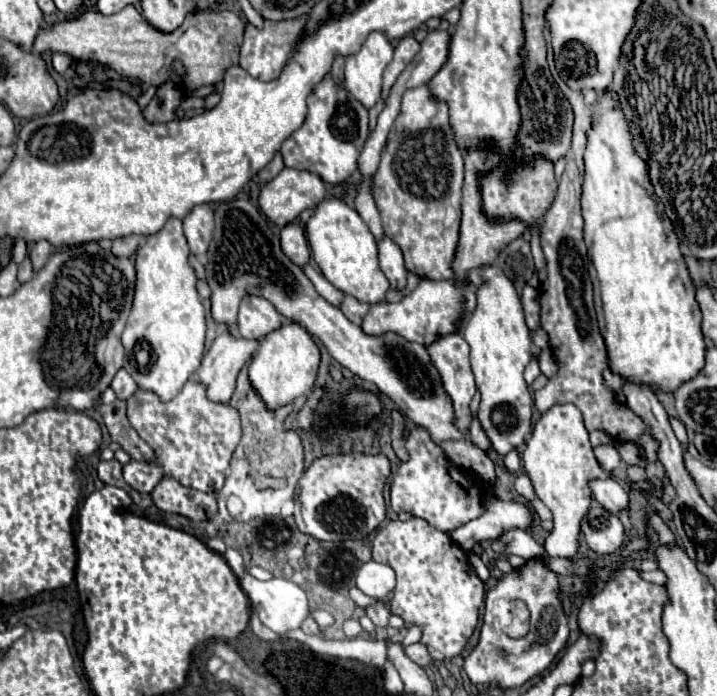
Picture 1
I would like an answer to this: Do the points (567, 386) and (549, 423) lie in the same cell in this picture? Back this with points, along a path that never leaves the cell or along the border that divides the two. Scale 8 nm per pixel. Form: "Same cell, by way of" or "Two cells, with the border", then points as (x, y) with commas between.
Two cells, with the border (541, 415), (548, 412), (552, 406), (562, 404), (574, 405), (582, 413), (584, 426), (589, 433)

